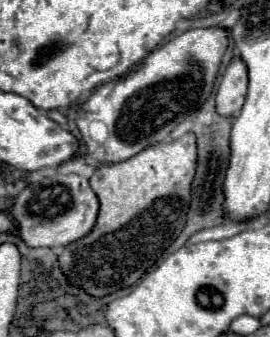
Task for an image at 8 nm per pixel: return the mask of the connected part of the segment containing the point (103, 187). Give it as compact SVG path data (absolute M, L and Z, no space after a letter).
M189 132L177 140L149 146L147 150L141 150L139 154L135 154L125 162L97 168L89 180L91 188L95 190L101 202L97 224L85 238L69 244L59 254L61 270L65 272L69 282L97 298L103 298L111 292L135 284L181 234L187 222L187 206L191 204L191 178L195 178L195 166L197 166L197 142L195 134Z

